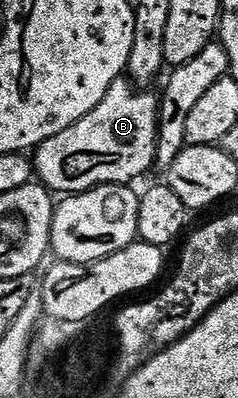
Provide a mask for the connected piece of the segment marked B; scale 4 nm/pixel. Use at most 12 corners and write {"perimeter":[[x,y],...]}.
{"perimeter":[[111,83],[38,145],[57,195],[129,185],[157,160],[155,93]]}

